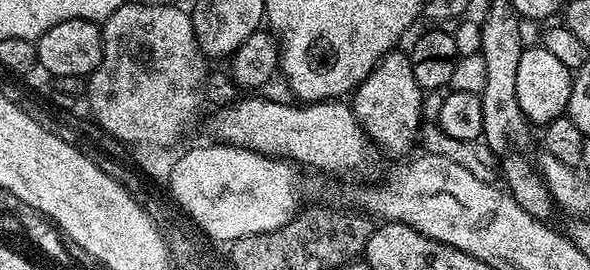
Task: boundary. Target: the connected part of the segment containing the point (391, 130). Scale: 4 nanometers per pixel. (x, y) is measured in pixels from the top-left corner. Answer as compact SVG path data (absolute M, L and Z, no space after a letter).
M407 53L387 54L381 62L362 80L350 98L352 111L360 121L360 127L368 135L371 145L385 150L392 158L413 153L412 145L417 145L422 129L421 110L425 91L421 90L418 80L414 80L412 59Z

